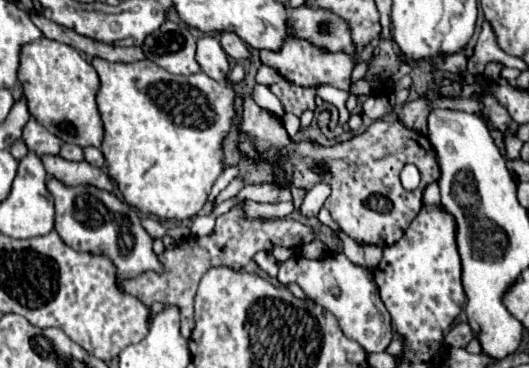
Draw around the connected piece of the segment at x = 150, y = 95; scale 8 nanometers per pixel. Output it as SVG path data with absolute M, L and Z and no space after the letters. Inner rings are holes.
M94 58L92 60L92 66L96 68L98 76L100 76L100 90L98 90L98 110L100 110L100 116L102 116L102 122L104 122L104 142L102 142L102 152L106 156L106 164L108 164L108 174L116 180L120 192L124 194L126 202L134 208L138 208L140 212L144 214L154 214L162 220L188 220L188 218L194 218L202 206L208 202L208 196L210 196L210 190L216 182L216 178L224 172L224 140L226 136L230 134L230 128L234 124L234 118L236 118L236 92L234 88L230 88L228 84L224 82L216 82L212 78L208 78L204 72L198 72L198 74L190 74L190 76L176 76L176 74L170 74L166 72L164 68L160 68L158 64L152 64L150 60L140 60L140 62L134 62L134 64L112 64L112 62L106 62L102 58Z

